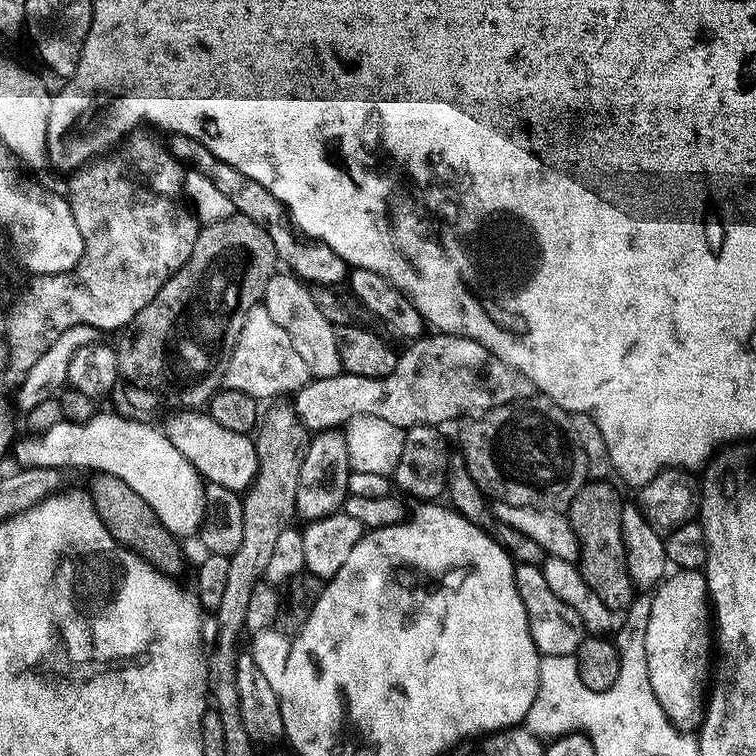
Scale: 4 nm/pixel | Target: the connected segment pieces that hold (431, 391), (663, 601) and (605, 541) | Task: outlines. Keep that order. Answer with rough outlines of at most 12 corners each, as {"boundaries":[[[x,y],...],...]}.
{"boundaries":[[[428,334],[382,378],[295,393],[305,429],[407,430],[515,405],[530,378],[465,336]],[[665,575],[644,627],[669,722],[704,722],[714,652],[708,581]],[[592,480],[566,505],[586,586],[613,610],[634,599],[622,501]]]}

